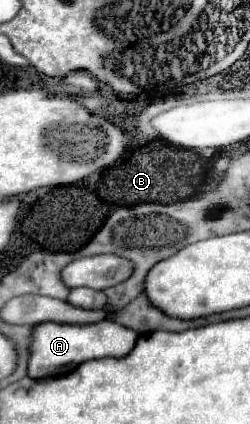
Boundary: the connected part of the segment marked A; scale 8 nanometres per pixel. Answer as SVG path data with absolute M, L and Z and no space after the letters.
M103 320L95 324L71 326L57 322L43 322L35 326L33 342L31 342L31 360L29 360L29 376L31 378L47 378L59 376L75 370L75 366L95 360L95 358L125 358L131 352L139 334L131 328L125 328L113 320Z

